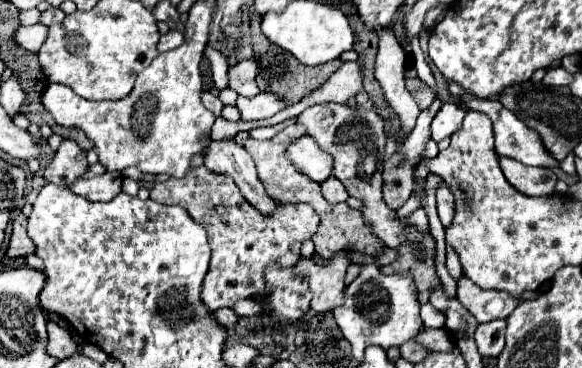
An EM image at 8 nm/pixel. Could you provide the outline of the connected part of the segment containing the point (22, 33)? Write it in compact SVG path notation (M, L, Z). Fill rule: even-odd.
M44 24L20 26L16 32L16 43L30 52L38 52L48 36L48 28Z

